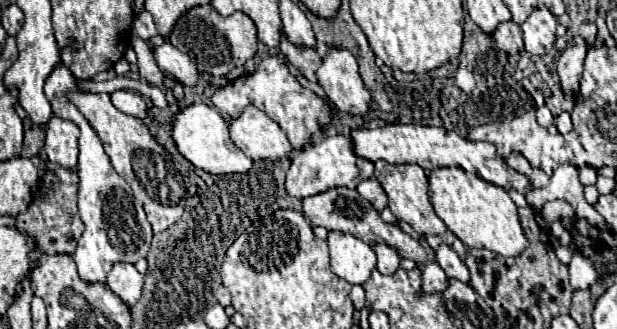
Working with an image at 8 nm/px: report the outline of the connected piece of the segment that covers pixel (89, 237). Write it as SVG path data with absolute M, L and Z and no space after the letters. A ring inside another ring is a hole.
M59 65L45 83L45 95L53 107L53 115L61 119L73 121L81 129L79 137L79 163L77 163L77 175L79 175L79 215L85 223L85 233L77 241L77 251L73 253L73 259L77 263L79 277L87 283L105 283L107 273L111 273L115 263L137 263L139 257L145 257L151 245L151 225L145 217L143 205L135 203L135 195L131 187L115 173L111 167L109 157L103 151L103 145L95 131L89 127L87 119L81 115L81 111L71 105L65 99L67 91L77 91L73 73Z

